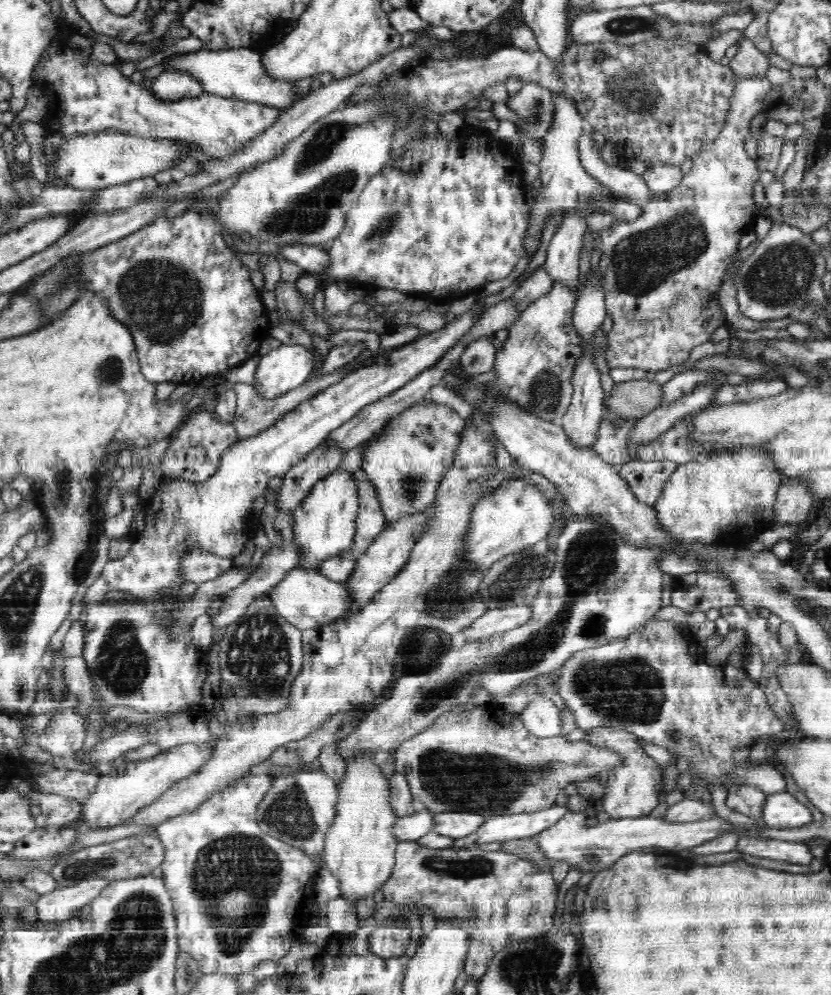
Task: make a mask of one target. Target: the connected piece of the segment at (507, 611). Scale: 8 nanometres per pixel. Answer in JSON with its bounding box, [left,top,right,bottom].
[454,602,532,645]

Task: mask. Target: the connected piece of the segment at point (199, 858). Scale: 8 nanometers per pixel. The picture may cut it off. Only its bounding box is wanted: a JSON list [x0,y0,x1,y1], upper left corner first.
[156,774,324,976]

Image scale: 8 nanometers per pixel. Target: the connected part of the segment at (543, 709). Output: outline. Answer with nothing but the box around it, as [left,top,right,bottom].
[520,700,562,737]

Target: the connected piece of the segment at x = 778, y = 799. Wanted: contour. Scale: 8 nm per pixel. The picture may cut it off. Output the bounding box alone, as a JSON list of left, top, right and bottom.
[763,791,813,828]

